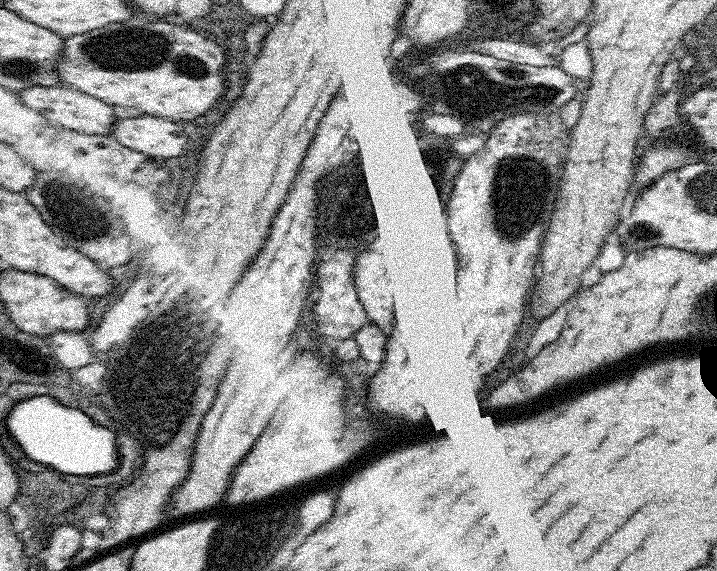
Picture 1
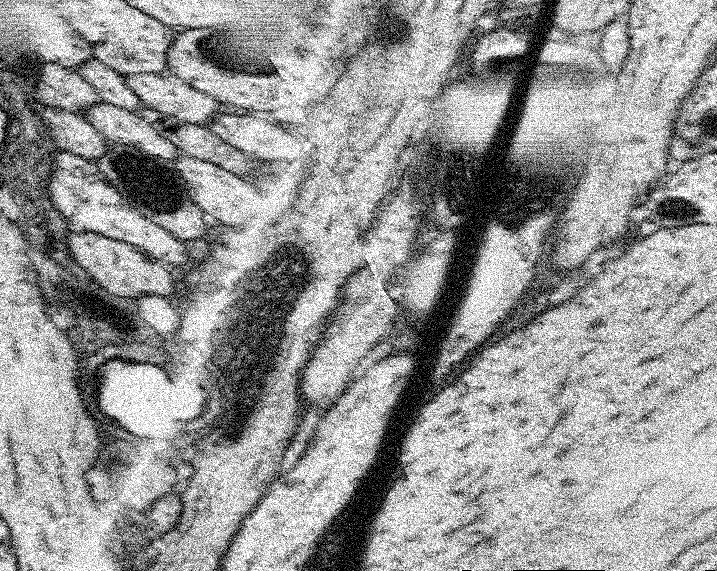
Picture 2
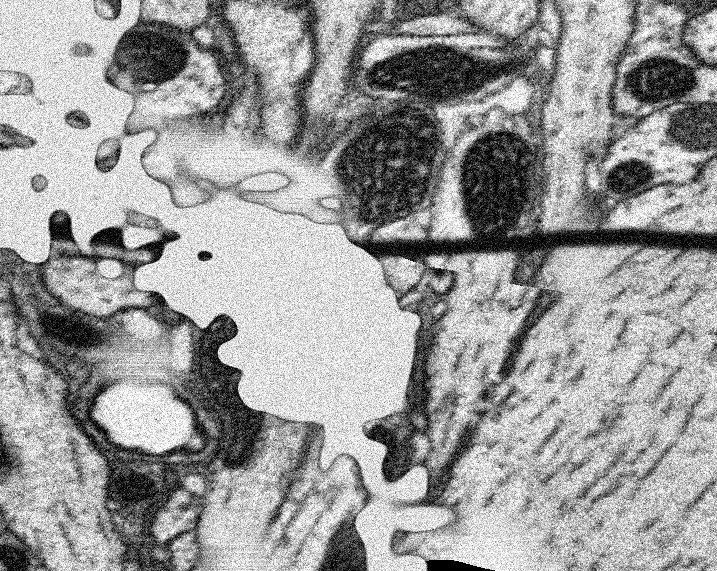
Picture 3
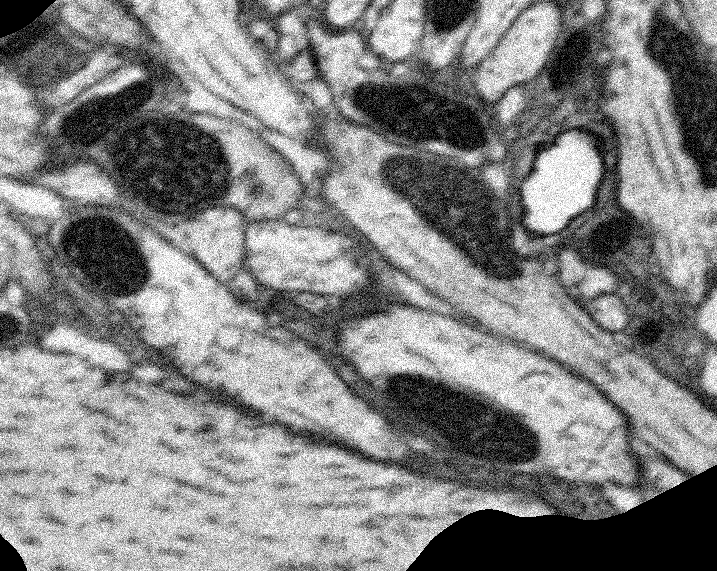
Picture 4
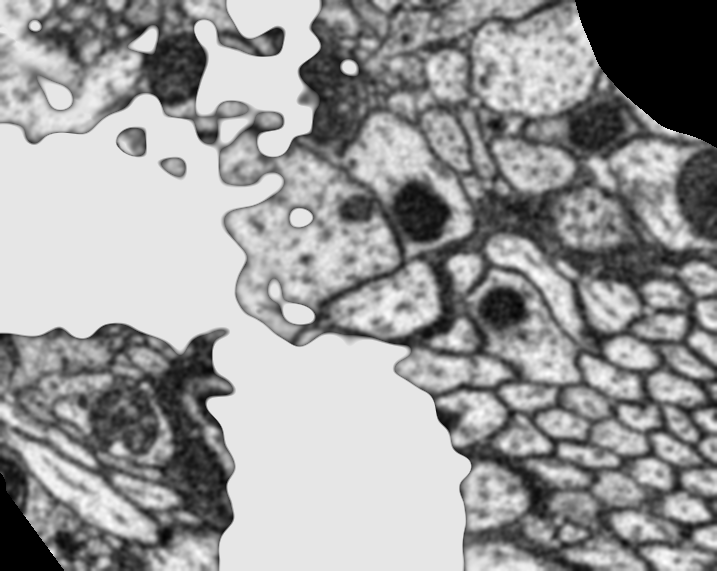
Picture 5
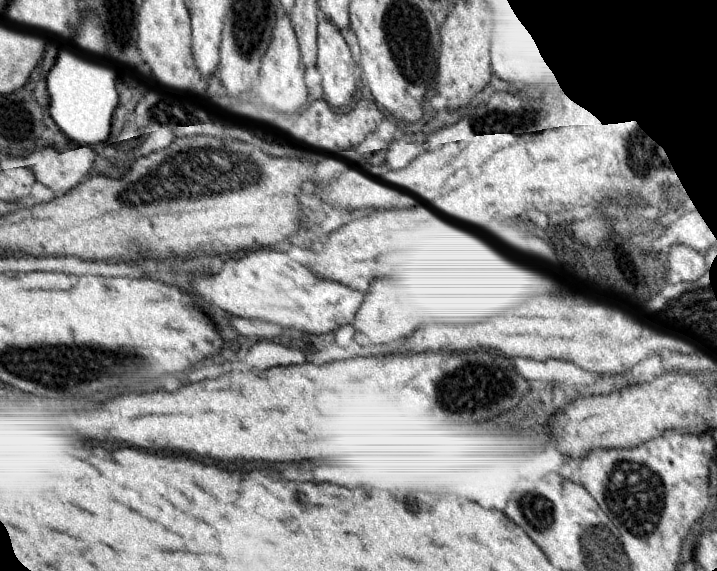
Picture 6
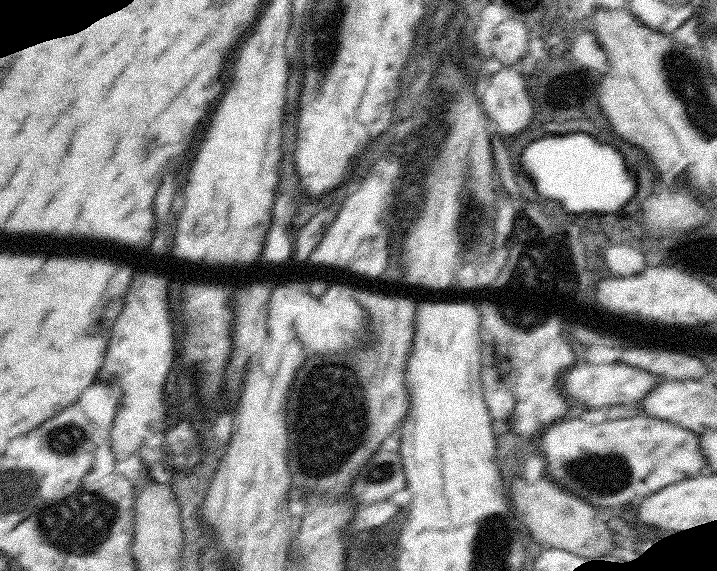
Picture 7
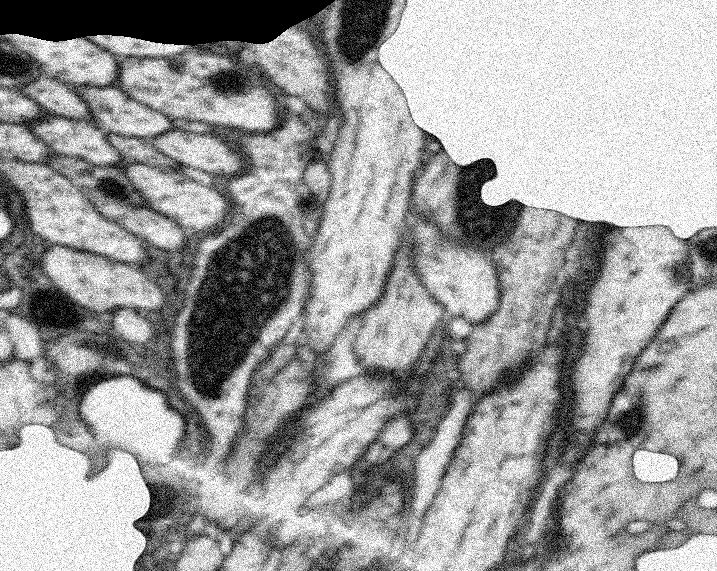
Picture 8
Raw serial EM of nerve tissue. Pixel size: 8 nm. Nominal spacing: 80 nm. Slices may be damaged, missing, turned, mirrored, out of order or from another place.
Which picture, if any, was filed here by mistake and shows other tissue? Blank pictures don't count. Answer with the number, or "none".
5

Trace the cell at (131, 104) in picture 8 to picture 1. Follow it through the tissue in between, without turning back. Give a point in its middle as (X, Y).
(82, 113)

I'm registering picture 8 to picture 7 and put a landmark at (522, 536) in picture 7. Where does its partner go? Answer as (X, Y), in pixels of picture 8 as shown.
(325, 42)

